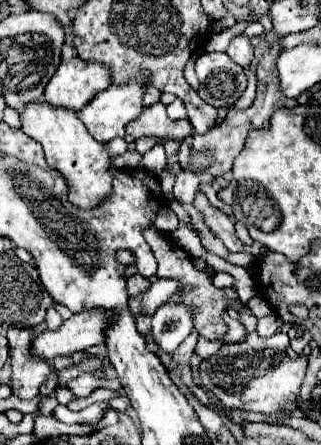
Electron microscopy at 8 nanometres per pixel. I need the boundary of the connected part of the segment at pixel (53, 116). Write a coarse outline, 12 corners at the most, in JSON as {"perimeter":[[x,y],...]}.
{"perimeter":[[27,103],[23,131],[69,183],[69,201],[109,195],[109,159],[125,139],[97,143],[75,111]]}

